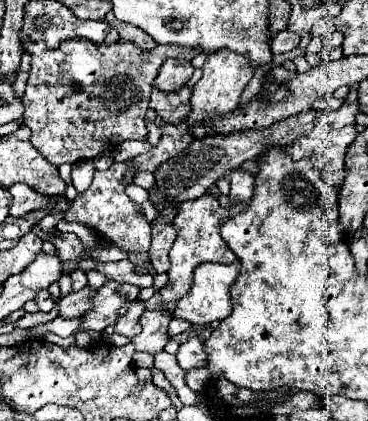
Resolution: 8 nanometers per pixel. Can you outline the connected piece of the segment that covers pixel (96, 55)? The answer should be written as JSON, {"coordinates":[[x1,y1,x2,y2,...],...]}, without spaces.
{"coordinates":[[80,39,62,41,58,49,48,49,44,43,26,43,24,51,32,53,32,67,24,93,26,111,22,121,32,129,32,145,54,165,112,153,130,139,146,141,144,115,162,61,176,55,190,61,200,53,200,49,180,49,176,45,156,45,146,51,124,41,96,45]]}

